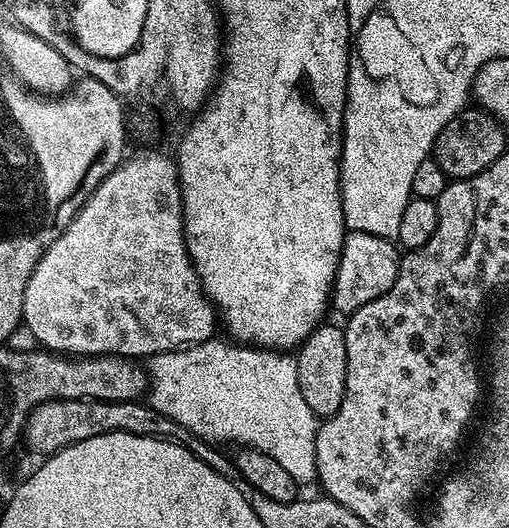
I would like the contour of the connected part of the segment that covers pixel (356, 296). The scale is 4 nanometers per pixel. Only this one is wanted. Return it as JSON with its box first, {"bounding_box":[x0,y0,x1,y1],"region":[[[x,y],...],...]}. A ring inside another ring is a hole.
{"bounding_box":[332,230,401,316],"region":[[[349,230],[333,281],[332,309],[337,309],[342,316],[348,316],[363,308],[363,304],[371,304],[371,300],[383,296],[383,292],[387,292],[391,284],[395,284],[400,267],[401,254],[390,239],[371,236],[371,232]]]}

